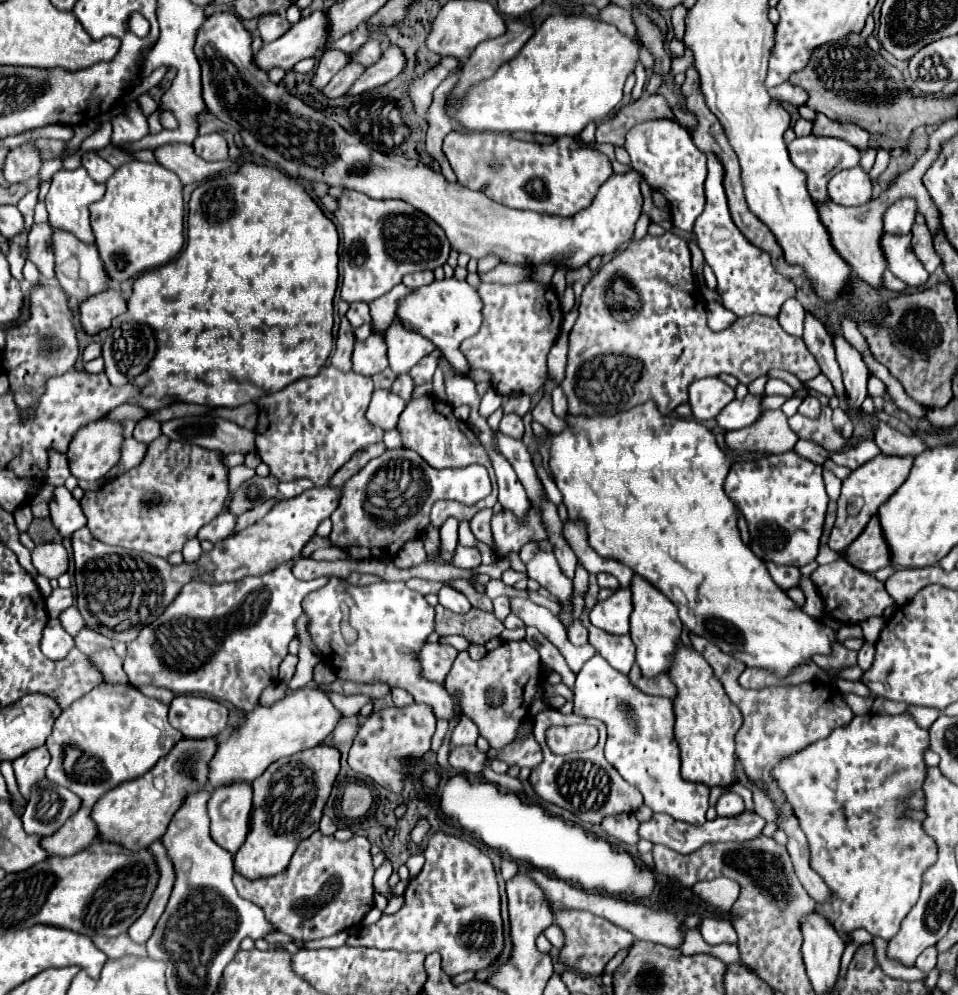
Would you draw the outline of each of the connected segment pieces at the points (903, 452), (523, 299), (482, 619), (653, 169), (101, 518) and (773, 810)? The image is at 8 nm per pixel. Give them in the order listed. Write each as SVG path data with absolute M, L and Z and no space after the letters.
M878 421L872 427L874 441L880 447L884 455L896 455L896 457L918 457L924 449L930 449L920 437L916 435L902 435L900 431L888 427L886 423Z
M532 279L518 283L518 285L480 283L478 293L484 301L484 311L482 311L484 321L482 321L480 331L474 337L462 341L460 351L466 355L472 369L486 369L492 373L492 387L500 395L536 393L546 381L546 355L560 333L562 311L560 311L560 303L556 299L556 293L550 287L544 287Z
M436 609L436 633L440 635L462 635L470 643L484 645L492 637L504 631L504 623L492 613L472 609L466 615L456 615L448 609Z
M662 117L656 121L644 121L630 129L624 147L632 159L632 167L646 177L648 185L654 191L660 191L668 199L672 223L682 231L692 231L696 217L706 205L704 181L708 171L706 155L698 151L691 135L680 125L676 125L676 121Z
M160 435L148 445L146 459L140 467L108 481L98 491L86 491L80 505L88 519L88 529L92 535L106 545L118 545L134 551L152 553L158 557L168 557L174 551L182 551L184 543L196 537L198 529L208 521L216 519L228 499L228 467L224 463L224 453L208 451L196 445L184 445Z
M736 761L736 779L738 783L742 783L744 787L748 787L752 791L754 797L754 811L764 817L766 825L762 830L762 834L771 837L778 829L778 806L766 795L764 791L759 789L752 781L746 776L742 765Z

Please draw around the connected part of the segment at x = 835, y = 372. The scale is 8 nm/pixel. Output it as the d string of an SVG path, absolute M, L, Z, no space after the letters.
M806 313L806 317L804 317L804 343L808 345L808 351L816 357L822 373L832 381L832 385L838 393L838 399L840 399L840 407L846 409L842 373L840 373L840 367L836 361L836 353L832 349L832 337L814 313Z

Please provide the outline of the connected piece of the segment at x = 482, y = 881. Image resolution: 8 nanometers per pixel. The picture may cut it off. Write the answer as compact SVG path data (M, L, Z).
M436 833L430 837L426 849L424 849L426 863L418 877L408 881L406 893L404 893L404 907L398 913L382 915L374 925L362 927L356 933L350 933L348 945L354 947L374 947L374 949L396 949L404 953L422 951L422 953L434 953L438 951L442 955L442 969L450 977L462 973L462 971L480 971L490 965L490 961L500 953L502 949L502 919L500 919L500 895L498 895L498 883L494 875L492 861L488 855L484 855L478 847L474 847L468 841L462 841L458 837Z

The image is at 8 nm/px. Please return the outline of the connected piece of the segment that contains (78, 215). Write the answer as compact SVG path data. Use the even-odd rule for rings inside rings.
M78 167L74 171L58 171L52 178L50 191L46 195L46 209L48 209L48 221L54 225L56 229L64 229L68 233L72 233L74 237L78 237L80 241L86 243L94 243L94 233L90 227L90 203L100 201L104 197L106 187L96 183L94 179L90 179L90 175Z

